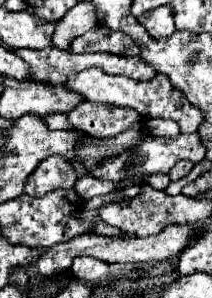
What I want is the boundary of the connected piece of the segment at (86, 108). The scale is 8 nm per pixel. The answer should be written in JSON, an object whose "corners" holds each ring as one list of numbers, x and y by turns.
{"corners":[[89,101,79,103,79,107,75,107,75,111,71,111,67,117,75,129,99,139,115,137,119,131,125,131,141,119,135,109,117,105,95,105]]}

